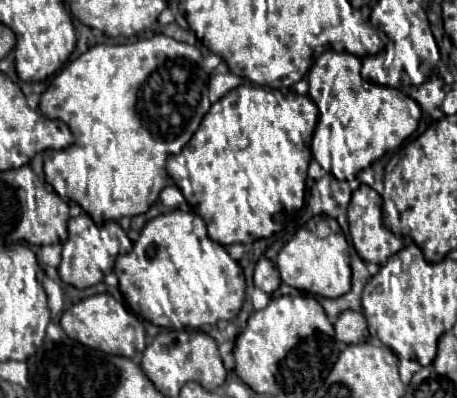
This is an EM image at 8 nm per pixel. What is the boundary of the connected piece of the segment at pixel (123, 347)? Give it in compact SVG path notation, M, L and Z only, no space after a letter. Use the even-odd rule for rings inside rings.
M107 293L87 297L77 305L73 305L71 309L67 309L61 315L61 327L71 339L83 343L85 347L91 347L109 355L133 357L146 348L146 332L141 321L125 307L123 302L113 299Z

